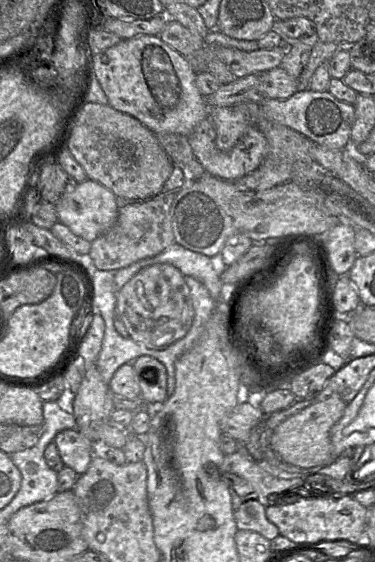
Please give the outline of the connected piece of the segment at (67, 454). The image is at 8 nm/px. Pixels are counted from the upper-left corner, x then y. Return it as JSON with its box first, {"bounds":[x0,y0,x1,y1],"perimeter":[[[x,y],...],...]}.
{"bounds":[54,428,93,474],"perimeter":[[[77,428],[60,431],[54,439],[65,466],[84,474],[93,459],[93,443]]]}

